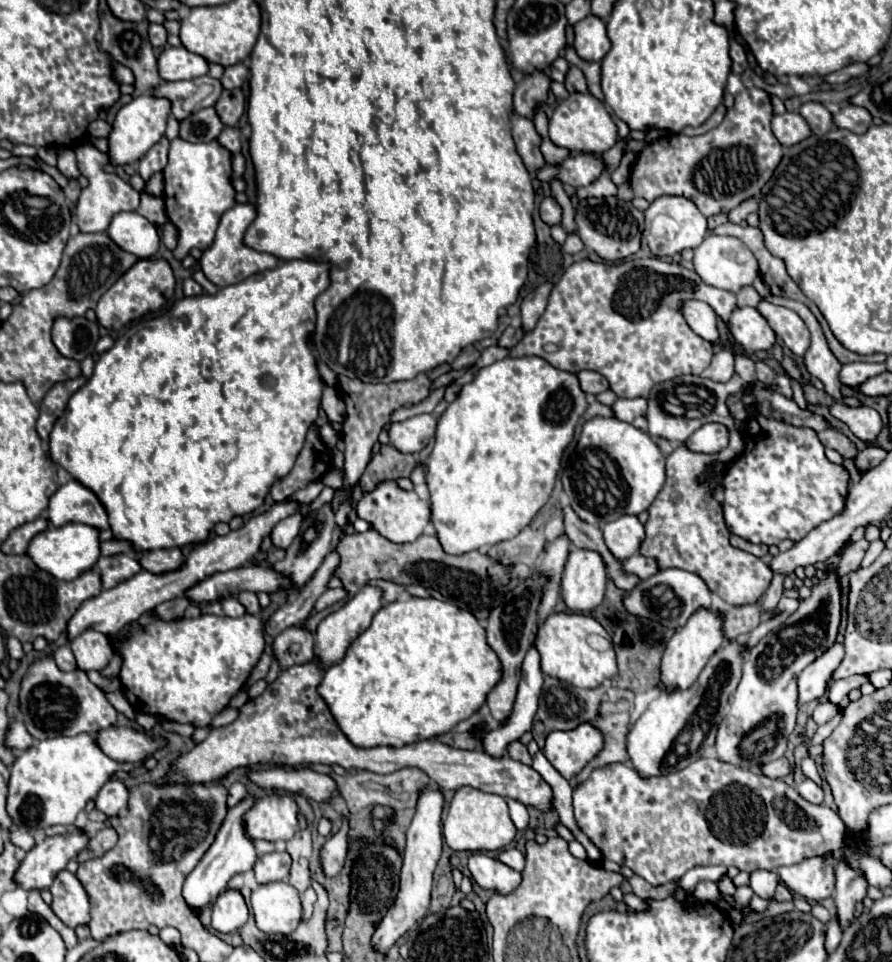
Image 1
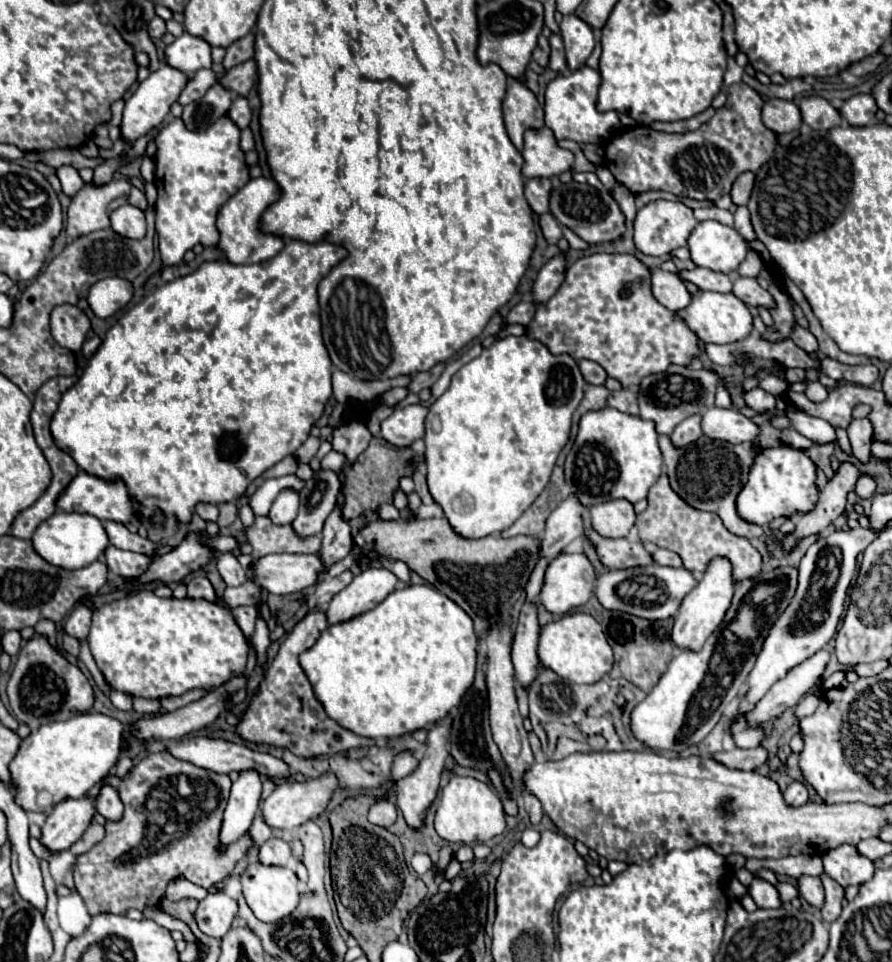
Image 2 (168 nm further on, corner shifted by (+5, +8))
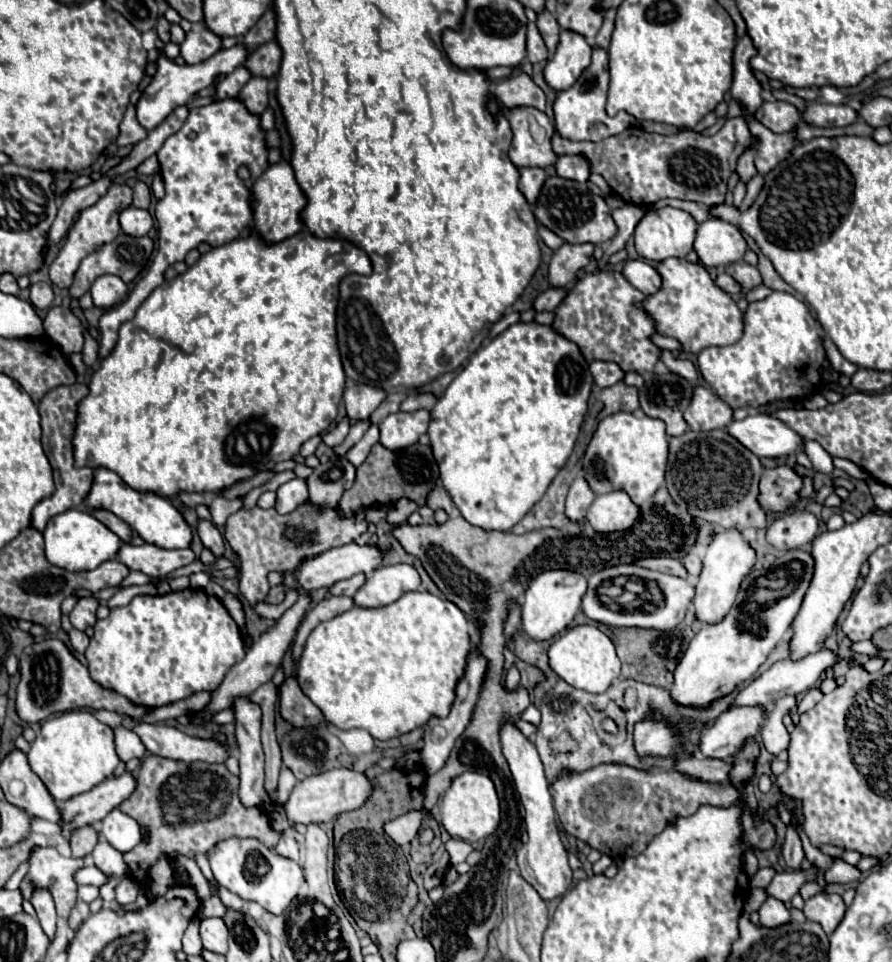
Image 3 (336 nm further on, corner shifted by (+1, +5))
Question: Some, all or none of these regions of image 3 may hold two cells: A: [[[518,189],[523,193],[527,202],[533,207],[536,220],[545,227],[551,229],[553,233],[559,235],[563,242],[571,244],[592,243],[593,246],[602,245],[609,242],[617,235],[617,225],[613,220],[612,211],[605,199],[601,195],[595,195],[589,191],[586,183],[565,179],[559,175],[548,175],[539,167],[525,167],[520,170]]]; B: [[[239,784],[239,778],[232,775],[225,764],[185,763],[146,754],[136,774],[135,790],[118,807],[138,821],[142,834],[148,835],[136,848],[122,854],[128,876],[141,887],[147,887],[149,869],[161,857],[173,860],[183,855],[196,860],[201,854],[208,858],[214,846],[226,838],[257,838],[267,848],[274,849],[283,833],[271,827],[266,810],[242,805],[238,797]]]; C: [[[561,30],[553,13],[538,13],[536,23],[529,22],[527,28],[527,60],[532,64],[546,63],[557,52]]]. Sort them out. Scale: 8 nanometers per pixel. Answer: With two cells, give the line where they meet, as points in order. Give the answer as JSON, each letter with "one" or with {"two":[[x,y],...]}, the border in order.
{"A":{"two":[[548,177],[542,184],[533,206]]},"B":"one","C":{"two":[[536,23],[538,32],[550,55]]}}

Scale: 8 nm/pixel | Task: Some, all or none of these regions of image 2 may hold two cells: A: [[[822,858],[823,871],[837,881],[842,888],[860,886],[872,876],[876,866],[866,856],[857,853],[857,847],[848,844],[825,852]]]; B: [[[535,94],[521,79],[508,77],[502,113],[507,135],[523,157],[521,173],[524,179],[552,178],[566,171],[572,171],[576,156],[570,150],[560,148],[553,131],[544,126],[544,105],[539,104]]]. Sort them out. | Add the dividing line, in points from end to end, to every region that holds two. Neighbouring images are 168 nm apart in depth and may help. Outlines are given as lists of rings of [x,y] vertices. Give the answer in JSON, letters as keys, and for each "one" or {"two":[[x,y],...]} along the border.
{"A":"one","B":{"two":[[543,126],[529,127],[522,134],[520,151]]}}

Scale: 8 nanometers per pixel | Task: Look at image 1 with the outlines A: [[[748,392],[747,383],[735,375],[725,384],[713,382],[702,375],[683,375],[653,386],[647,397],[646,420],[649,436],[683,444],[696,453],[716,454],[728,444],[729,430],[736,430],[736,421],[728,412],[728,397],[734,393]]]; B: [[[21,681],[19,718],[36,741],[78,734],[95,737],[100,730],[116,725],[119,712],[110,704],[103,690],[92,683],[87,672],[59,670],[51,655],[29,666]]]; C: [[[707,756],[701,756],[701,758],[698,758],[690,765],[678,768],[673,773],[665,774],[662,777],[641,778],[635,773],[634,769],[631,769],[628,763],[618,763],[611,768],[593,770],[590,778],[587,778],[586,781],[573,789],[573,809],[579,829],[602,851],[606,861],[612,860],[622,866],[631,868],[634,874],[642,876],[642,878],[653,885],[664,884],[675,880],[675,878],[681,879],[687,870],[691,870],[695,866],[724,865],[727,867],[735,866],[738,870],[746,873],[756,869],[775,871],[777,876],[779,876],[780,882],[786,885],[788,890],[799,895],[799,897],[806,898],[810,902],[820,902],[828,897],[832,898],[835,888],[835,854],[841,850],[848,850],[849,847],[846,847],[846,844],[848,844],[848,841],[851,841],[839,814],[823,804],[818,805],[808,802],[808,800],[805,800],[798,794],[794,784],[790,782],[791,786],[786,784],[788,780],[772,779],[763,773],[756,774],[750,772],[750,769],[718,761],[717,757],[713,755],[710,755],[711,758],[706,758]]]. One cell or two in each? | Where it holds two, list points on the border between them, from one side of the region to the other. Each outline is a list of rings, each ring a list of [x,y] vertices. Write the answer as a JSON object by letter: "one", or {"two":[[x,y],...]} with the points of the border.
{"A":{"two":[[728,430],[722,424],[716,422],[706,423],[698,427],[683,443]]},"B":"one","C":{"two":[[834,854],[825,853],[803,857],[796,863],[780,865],[774,870]]}}

